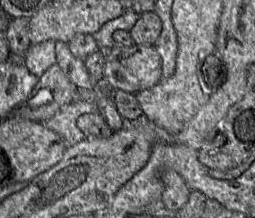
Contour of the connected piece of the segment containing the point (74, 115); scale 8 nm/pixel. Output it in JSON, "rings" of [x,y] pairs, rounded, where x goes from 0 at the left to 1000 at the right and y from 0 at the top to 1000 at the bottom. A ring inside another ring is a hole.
{"rings":[[[294,463],[239,486],[231,505],[169,569],[227,610],[263,674],[286,670],[337,638],[333,615],[306,587],[302,546],[325,523],[384,518],[376,472]]]}

